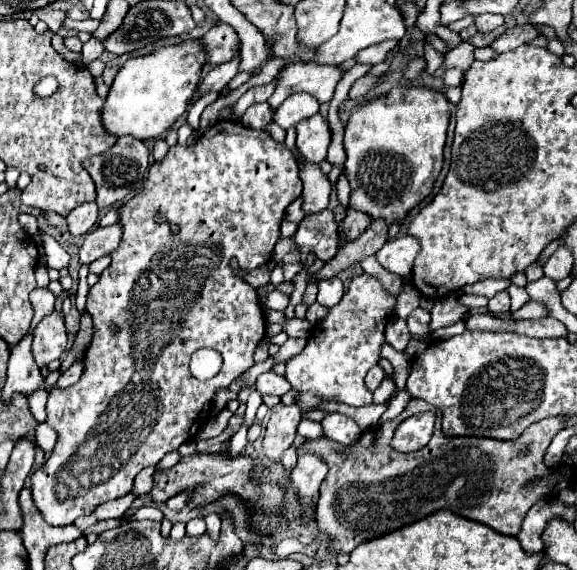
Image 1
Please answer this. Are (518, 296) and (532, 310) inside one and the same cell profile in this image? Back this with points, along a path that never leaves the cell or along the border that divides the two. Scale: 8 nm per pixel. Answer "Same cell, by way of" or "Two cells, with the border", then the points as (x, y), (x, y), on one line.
Two cells, with the border (511, 312), (518, 311), (520, 307), (523, 307), (528, 301), (531, 300)

